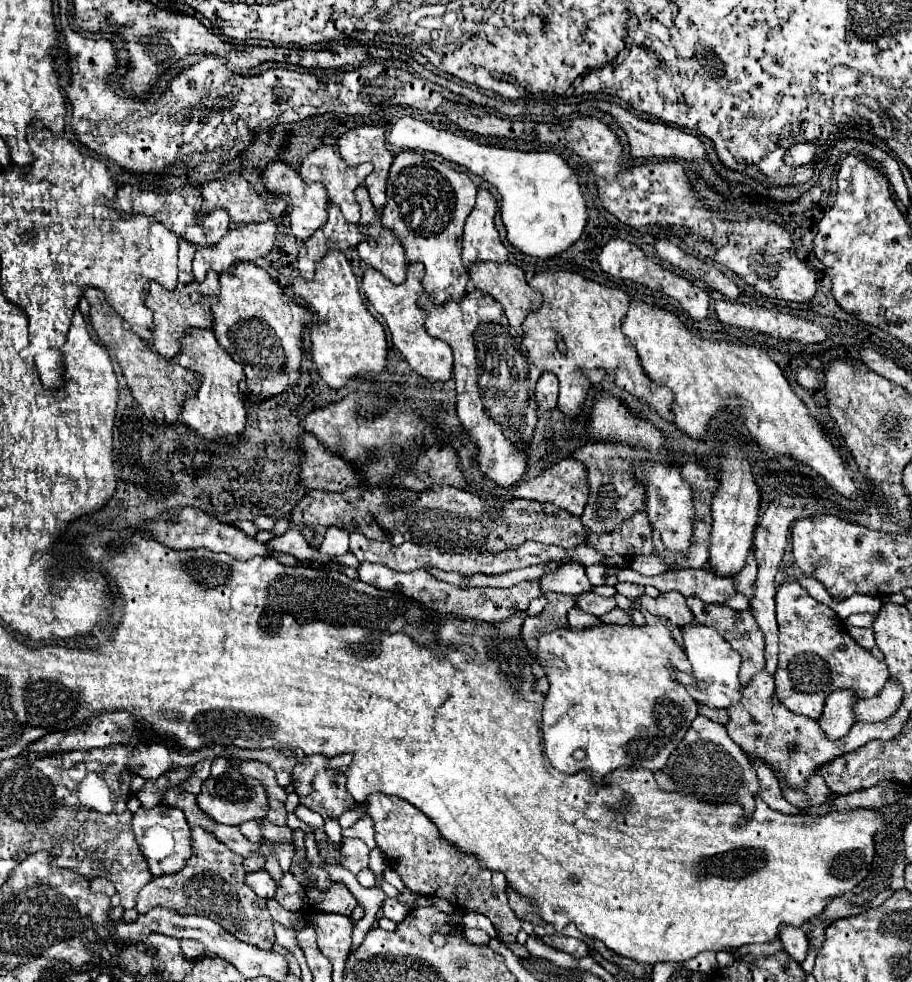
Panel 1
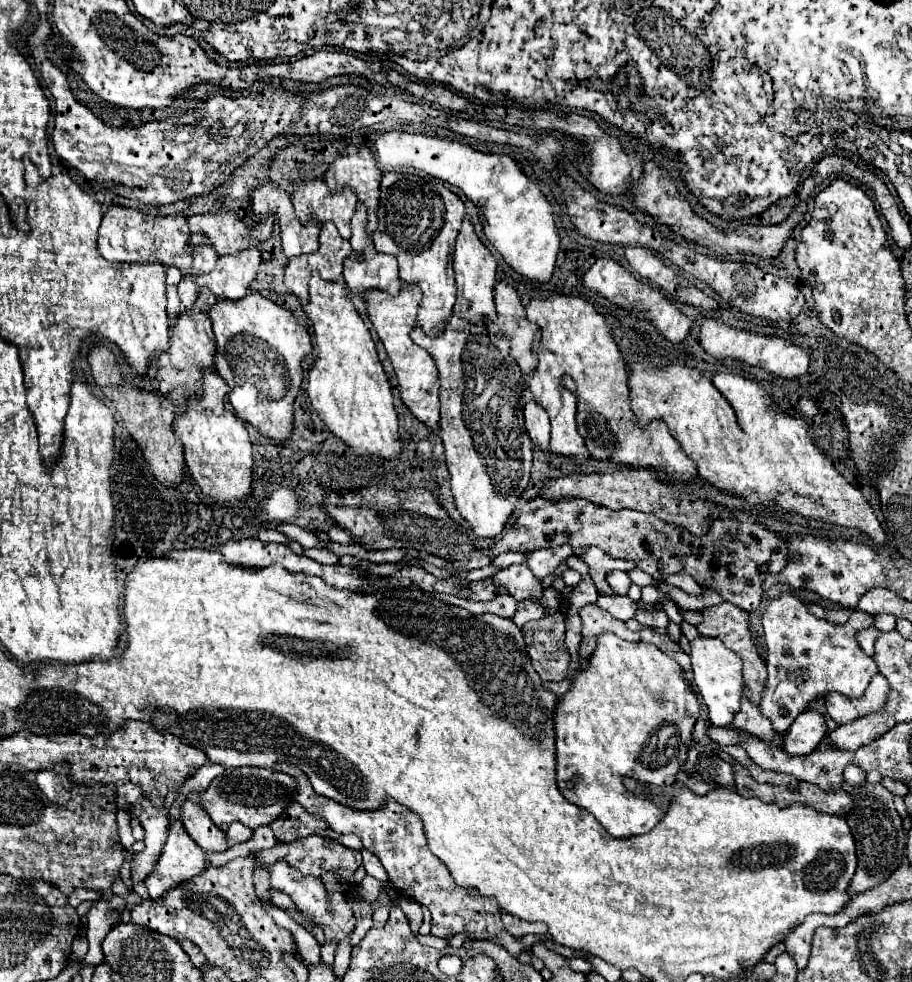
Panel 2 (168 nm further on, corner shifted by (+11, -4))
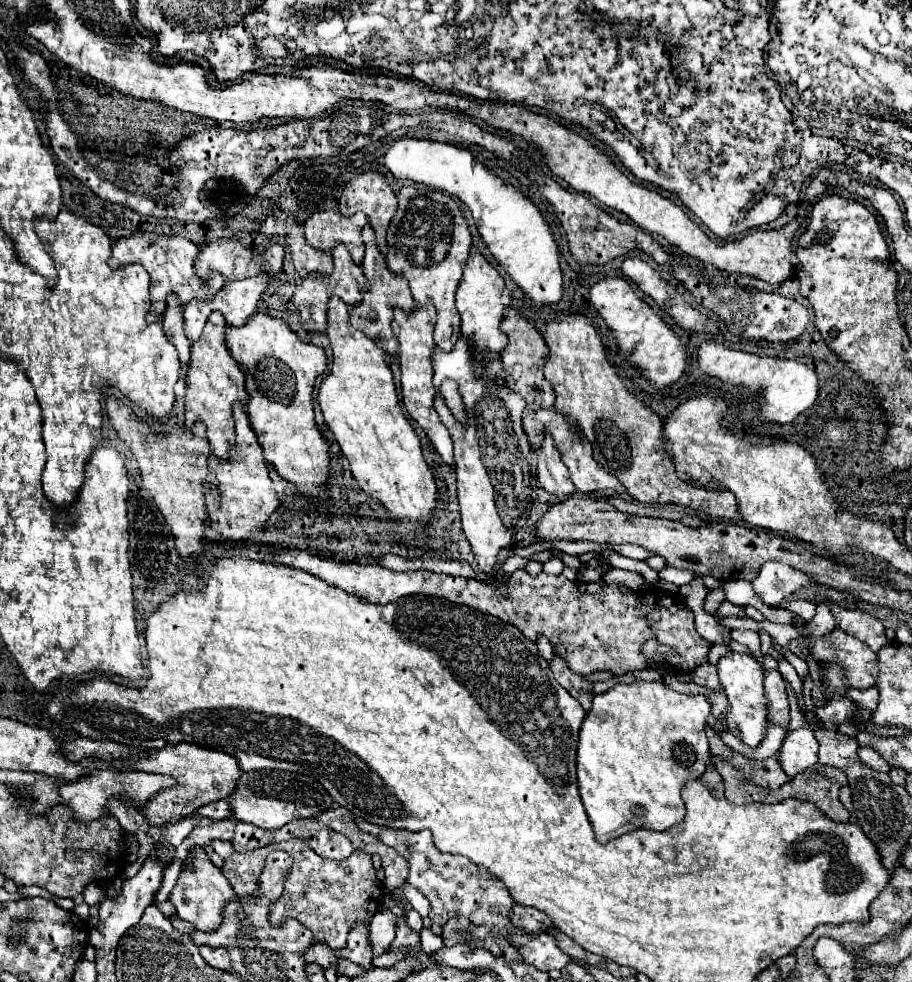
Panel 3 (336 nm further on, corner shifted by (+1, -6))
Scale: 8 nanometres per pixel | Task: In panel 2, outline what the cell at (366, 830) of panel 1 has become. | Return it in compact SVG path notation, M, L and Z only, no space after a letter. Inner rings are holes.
M308 835L308 837L302 837L302 839L296 839L292 843L276 843L272 849L264 849L264 851L258 851L256 855L264 865L272 865L276 861L286 861L290 867L298 869L304 877L316 877L324 883L326 887L326 893L328 893L328 899L334 895L334 893L346 893L346 895L352 895L352 891L356 889L356 881L354 881L354 873L356 869L362 865L362 853L360 851L354 851L354 849L348 849L344 845L340 845L338 841L330 841L330 839L324 839L320 835Z

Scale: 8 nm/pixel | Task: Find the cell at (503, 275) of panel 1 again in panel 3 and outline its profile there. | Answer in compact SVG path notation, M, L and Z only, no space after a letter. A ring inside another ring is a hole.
M506 307L504 321L502 321L500 329L508 335L508 345L500 353L502 361L504 361L504 369L506 369L506 383L508 383L510 389L514 389L516 393L520 393L526 399L526 409L524 409L522 421L524 421L528 441L530 441L532 449L536 449L542 443L542 437L544 437L542 423L536 421L536 409L554 405L554 389L550 387L550 383L542 375L544 363L548 361L548 347L546 347L542 335L536 331L534 323L530 319L522 317L522 313L516 311L514 307Z

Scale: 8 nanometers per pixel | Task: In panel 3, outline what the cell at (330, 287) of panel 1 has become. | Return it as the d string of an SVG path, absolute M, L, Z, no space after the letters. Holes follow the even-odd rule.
M328 299L326 335L332 345L332 371L318 389L324 421L350 461L358 485L370 497L378 499L392 519L426 521L436 507L432 471L422 457L420 439L400 407L386 353L374 339L350 325L348 311L350 309L342 299Z

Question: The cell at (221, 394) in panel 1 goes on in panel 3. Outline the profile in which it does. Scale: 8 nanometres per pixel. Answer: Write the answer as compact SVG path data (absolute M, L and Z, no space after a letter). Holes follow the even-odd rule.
M240 401L234 403L234 423L236 423L236 441L230 447L230 457L226 459L214 455L208 457L210 483L206 485L208 487L206 507L208 507L212 527L220 531L222 539L246 541L264 527L268 517L278 509L280 501L272 487L266 459L262 457L262 447L256 441L250 419Z

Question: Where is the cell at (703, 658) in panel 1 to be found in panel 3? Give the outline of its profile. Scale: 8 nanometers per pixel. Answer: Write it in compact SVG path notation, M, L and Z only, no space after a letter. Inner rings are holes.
M730 651L718 661L718 679L724 685L724 693L728 697L728 711L726 711L726 723L730 731L738 733L738 737L750 745L756 747L766 731L768 719L766 719L766 697L764 697L764 683L762 683L762 669L758 661L752 655L746 653L734 653Z

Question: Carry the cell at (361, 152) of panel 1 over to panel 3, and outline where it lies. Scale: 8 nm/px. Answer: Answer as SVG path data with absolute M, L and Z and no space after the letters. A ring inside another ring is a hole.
M366 171L354 177L342 191L340 213L366 213L376 231L378 247L386 255L386 227L396 213L396 193L380 171Z

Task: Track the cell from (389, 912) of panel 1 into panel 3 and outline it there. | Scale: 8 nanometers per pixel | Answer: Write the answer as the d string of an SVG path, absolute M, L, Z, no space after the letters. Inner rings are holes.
M380 909L378 913L374 913L370 923L370 945L376 957L386 953L390 943L394 941L396 933L394 925L396 925L396 915L390 909Z

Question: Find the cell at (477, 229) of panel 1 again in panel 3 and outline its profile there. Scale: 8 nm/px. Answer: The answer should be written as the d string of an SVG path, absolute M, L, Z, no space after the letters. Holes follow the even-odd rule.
M472 247L464 269L464 277L456 291L456 307L462 317L462 335L470 339L478 359L482 359L484 353L496 357L508 343L508 337L500 331L500 323L504 319L504 305L502 305L504 287L506 287L504 277L498 273L498 269L488 263L488 259L478 251L478 247Z

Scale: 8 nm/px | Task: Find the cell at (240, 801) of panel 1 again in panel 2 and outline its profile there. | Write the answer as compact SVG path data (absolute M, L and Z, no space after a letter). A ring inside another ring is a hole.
M238 767L226 771L226 775L222 777L216 777L200 795L200 799L202 807L208 811L216 825L230 825L238 821L250 829L256 829L262 825L270 825L284 813L290 803L294 803L296 787L296 779L282 771L272 771L268 767Z

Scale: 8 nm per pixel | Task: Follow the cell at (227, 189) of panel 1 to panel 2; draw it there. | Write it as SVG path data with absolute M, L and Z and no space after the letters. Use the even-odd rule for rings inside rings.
M232 211L206 213L188 217L190 247L212 245L218 255L236 255L256 245L252 229L244 225Z

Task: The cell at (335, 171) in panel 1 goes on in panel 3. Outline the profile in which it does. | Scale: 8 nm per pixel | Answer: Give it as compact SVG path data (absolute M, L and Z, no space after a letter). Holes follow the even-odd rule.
M338 211L312 213L304 223L308 245L320 251L332 251L338 243L344 243L352 253L352 259L360 265L364 257L364 243L360 239L362 227L368 223L364 213L354 217L342 217Z

